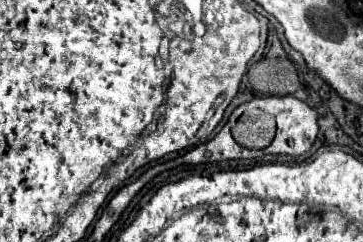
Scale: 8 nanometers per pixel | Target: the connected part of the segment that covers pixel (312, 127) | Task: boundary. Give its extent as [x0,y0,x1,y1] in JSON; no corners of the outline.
[265,97,317,155]

